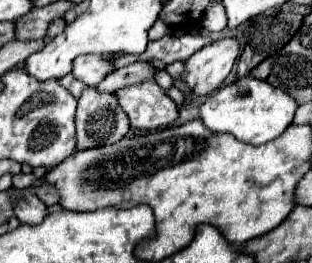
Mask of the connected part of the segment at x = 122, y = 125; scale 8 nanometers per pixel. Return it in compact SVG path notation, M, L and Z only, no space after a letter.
M84 88L76 110L76 152L114 144L122 140L128 130L128 116L118 108L114 94Z

